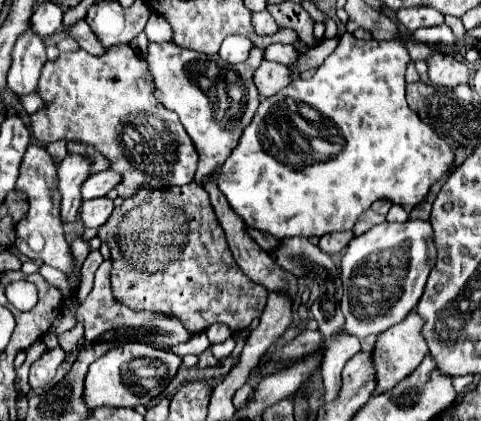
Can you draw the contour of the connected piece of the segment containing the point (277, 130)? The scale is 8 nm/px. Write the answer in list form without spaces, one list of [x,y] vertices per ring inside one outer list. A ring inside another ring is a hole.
[[[447,24],[433,28],[419,28],[407,34],[403,40],[357,40],[345,32],[339,36],[339,44],[333,54],[321,64],[321,68],[309,80],[295,78],[287,88],[275,96],[265,98],[251,124],[243,130],[237,148],[225,160],[221,176],[217,178],[221,192],[227,196],[231,208],[243,218],[249,228],[273,234],[275,238],[291,236],[323,236],[337,230],[351,230],[357,218],[369,210],[377,200],[389,200],[399,206],[417,206],[423,202],[431,186],[441,180],[443,174],[453,172],[455,154],[449,144],[427,126],[417,112],[405,102],[405,66],[409,62],[407,40],[439,46],[455,46],[455,36]],[[299,124],[311,124],[319,136],[329,142],[323,150],[309,144],[309,138],[301,134]]]

